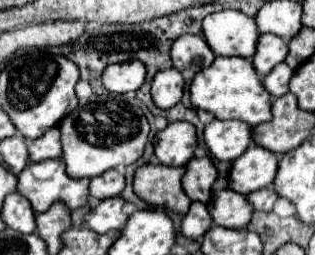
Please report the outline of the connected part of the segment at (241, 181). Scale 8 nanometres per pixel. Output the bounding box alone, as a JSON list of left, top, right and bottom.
[229,143,279,195]

